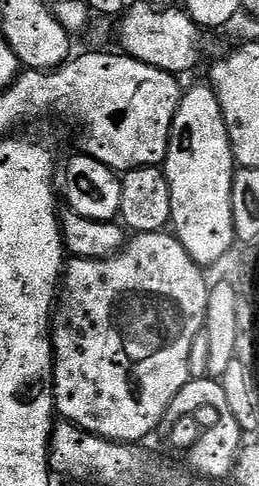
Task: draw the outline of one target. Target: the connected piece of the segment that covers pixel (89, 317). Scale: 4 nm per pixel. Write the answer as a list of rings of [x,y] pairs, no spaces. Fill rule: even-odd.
[[[143,231],[134,234],[126,242],[125,248],[117,255],[106,259],[75,259],[66,262],[61,277],[59,294],[55,300],[55,310],[51,320],[51,338],[53,341],[53,405],[56,414],[66,423],[74,423],[83,431],[110,439],[112,443],[140,444],[164,420],[169,413],[171,401],[175,401],[175,393],[186,390],[190,386],[189,362],[191,361],[191,345],[195,337],[205,330],[207,317],[207,301],[209,300],[210,280],[205,280],[202,264],[196,263],[183,249],[176,235],[165,231]]]

